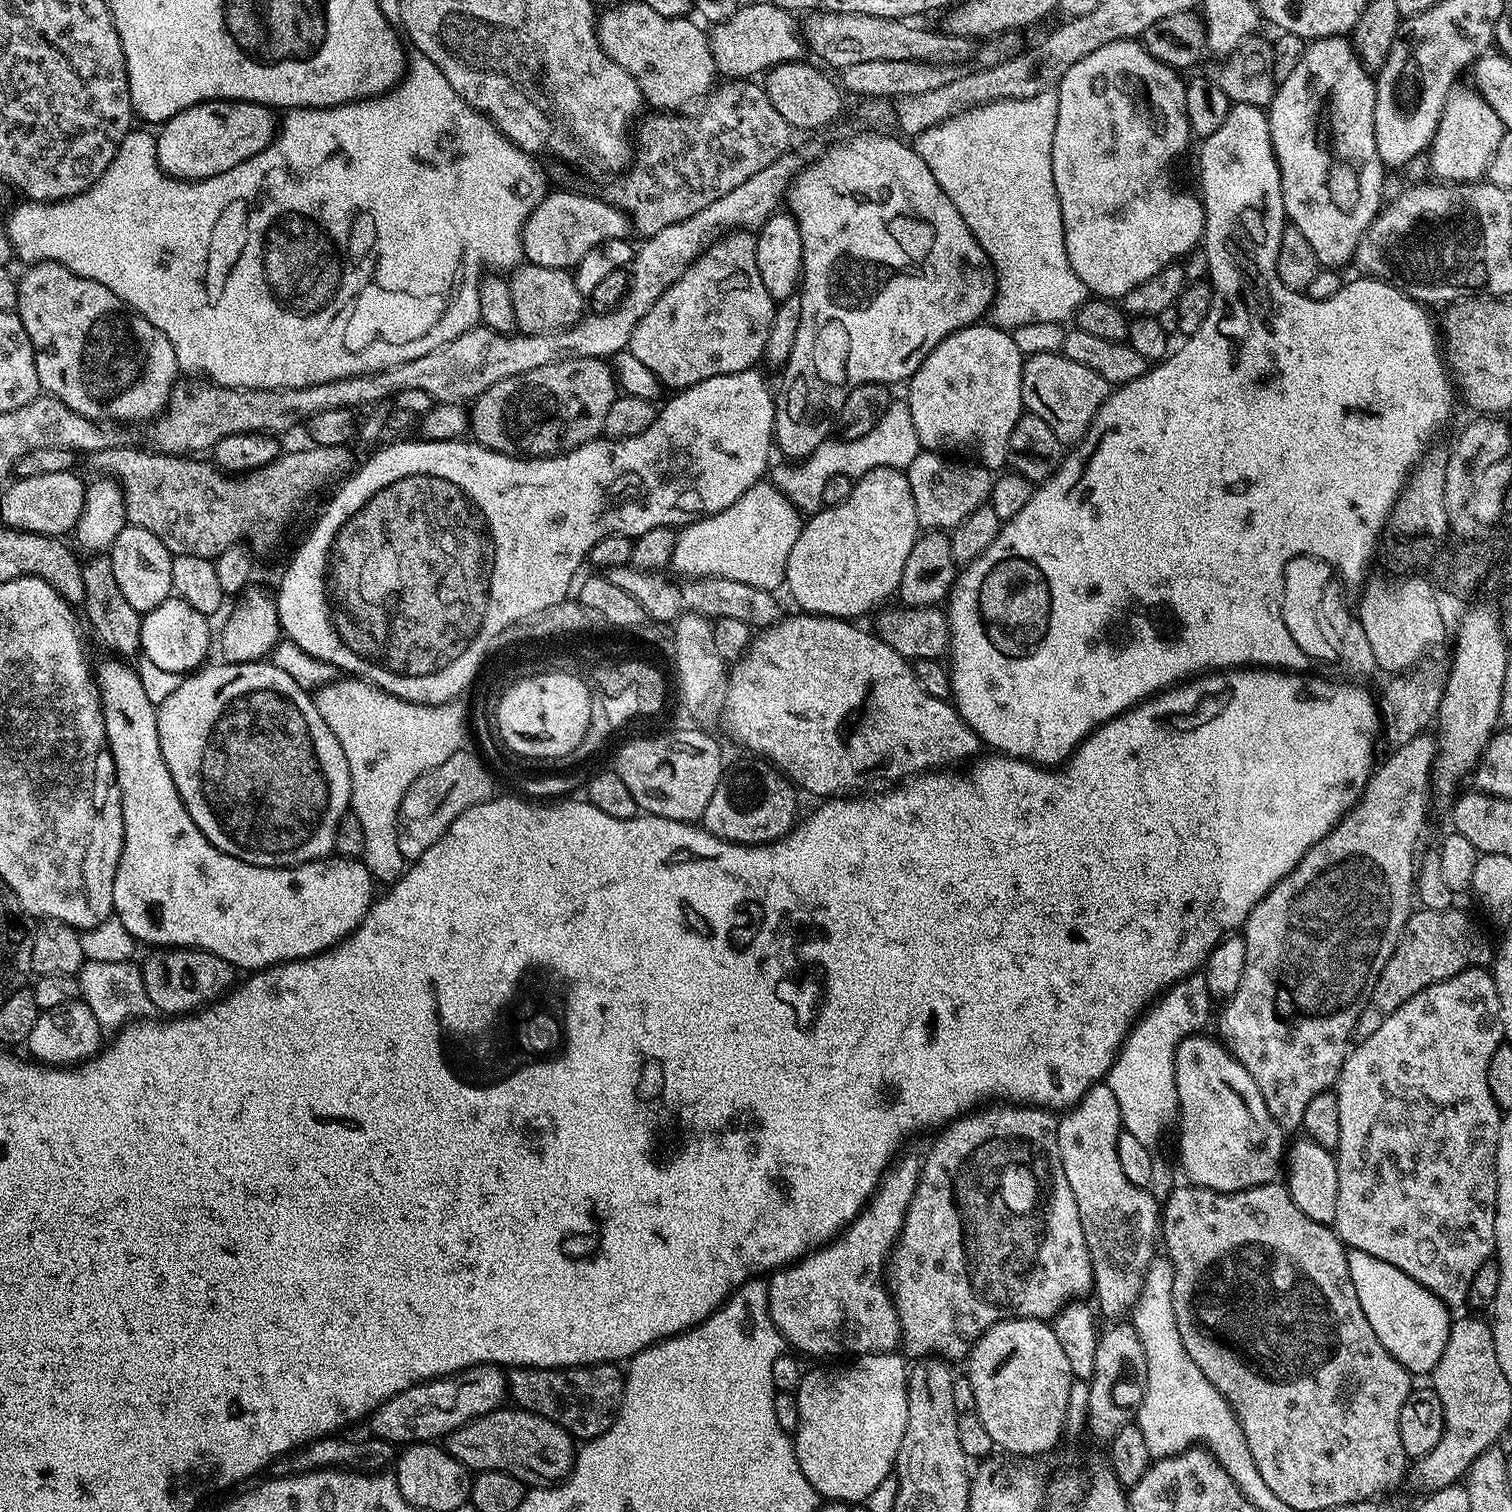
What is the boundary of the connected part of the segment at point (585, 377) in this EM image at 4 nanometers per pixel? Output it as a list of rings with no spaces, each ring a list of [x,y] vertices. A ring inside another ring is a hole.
[[[594,356],[568,357],[488,387],[471,405],[469,429],[477,443],[496,452],[525,458],[559,455],[595,440],[603,433],[607,411],[617,395],[615,373],[605,359]]]

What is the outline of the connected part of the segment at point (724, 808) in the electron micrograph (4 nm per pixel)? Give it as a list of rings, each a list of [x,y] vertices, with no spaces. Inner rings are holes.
[[[748,758],[740,760],[737,764],[729,763],[720,775],[718,786],[710,798],[702,817],[702,826],[710,834],[722,838],[726,842],[735,844],[772,844],[780,840],[786,833],[792,831],[797,823],[796,795],[797,789],[786,779],[779,768],[773,766],[763,758]]]

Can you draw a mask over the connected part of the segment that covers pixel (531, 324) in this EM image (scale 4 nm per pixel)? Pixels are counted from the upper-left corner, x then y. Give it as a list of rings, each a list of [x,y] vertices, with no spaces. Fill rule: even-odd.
[[[524,262],[511,273],[508,285],[510,299],[514,302],[516,326],[525,336],[571,328],[585,315],[586,298],[578,290],[576,277],[569,269]]]

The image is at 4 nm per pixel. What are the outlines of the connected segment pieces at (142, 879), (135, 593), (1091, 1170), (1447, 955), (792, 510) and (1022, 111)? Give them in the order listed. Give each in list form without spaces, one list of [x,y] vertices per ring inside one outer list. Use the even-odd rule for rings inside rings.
[[[108,658],[94,668],[96,684],[100,688],[100,705],[104,715],[104,725],[106,726],[106,738],[108,739],[108,749],[112,752],[114,766],[116,767],[116,785],[120,787],[120,797],[122,798],[122,818],[124,819],[124,845],[122,854],[118,862],[118,870],[114,874],[114,894],[112,895],[112,911],[115,919],[130,930],[130,934],[141,945],[159,946],[160,948],[201,948],[203,952],[218,954],[226,962],[230,962],[237,970],[259,970],[261,968],[271,968],[273,964],[284,964],[287,960],[301,960],[307,956],[317,956],[327,948],[346,939],[352,931],[360,925],[366,918],[368,909],[374,903],[372,887],[374,881],[370,870],[366,870],[363,859],[360,858],[325,858],[322,860],[311,860],[305,864],[295,864],[293,868],[267,868],[266,866],[254,866],[250,862],[242,862],[214,846],[198,830],[194,818],[186,810],[178,790],[174,786],[174,778],[170,778],[170,770],[162,758],[160,749],[160,739],[158,738],[158,718],[156,717],[158,708],[146,698],[146,690],[142,690],[142,683],[139,681],[139,674],[135,667],[127,668],[125,661],[120,658]]]
[[[128,524],[118,534],[118,538],[114,538],[110,549],[114,578],[126,602],[130,602],[136,612],[143,614],[154,610],[154,606],[173,595],[172,558],[172,553],[162,546],[162,542],[158,542],[158,538],[154,538],[154,534],[150,534],[150,530],[136,524]]]
[[[1106,1082],[1088,1088],[1082,1099],[1059,1117],[1056,1126],[1062,1170],[1066,1170],[1066,1182],[1074,1190],[1082,1234],[1086,1234],[1092,1259],[1094,1304],[1101,1317],[1116,1316],[1112,1318],[1127,1317],[1136,1305],[1162,1232],[1162,1208],[1156,1197],[1148,1188],[1134,1186],[1122,1174],[1118,1162],[1121,1131],[1118,1098],[1114,1098],[1114,1090]]]
[[[1453,906],[1446,910],[1430,910],[1421,907],[1408,917],[1398,946],[1394,954],[1390,954],[1390,962],[1386,962],[1374,986],[1372,1001],[1364,1007],[1358,1018],[1355,1031],[1357,1037],[1374,1034],[1374,1030],[1386,1022],[1390,1013],[1398,1010],[1402,1002],[1414,998],[1418,990],[1434,982],[1442,982],[1467,968],[1483,968],[1493,963],[1493,945],[1488,945],[1483,930],[1466,913],[1459,912],[1458,908]]]
[[[893,402],[882,414],[878,426],[857,440],[829,438],[816,450],[799,462],[780,462],[771,469],[770,477],[784,491],[784,496],[772,484],[755,484],[742,498],[726,510],[712,516],[704,516],[679,529],[674,546],[671,570],[680,578],[721,576],[734,582],[746,582],[746,586],[758,586],[770,593],[784,584],[786,562],[790,549],[798,542],[802,527],[802,515],[819,512],[824,499],[822,486],[835,476],[859,478],[875,468],[907,470],[910,462],[921,452],[918,434],[914,430],[914,418],[910,418],[907,403]]]
[[[1049,90],[1038,94],[1034,98],[1022,98],[1021,100],[995,100],[989,104],[978,104],[975,108],[966,110],[930,130],[926,130],[921,136],[915,137],[914,147],[918,158],[930,166],[930,174],[934,174],[938,186],[946,190],[946,198],[954,202],[958,214],[962,214],[962,222],[970,226],[970,234],[978,238],[982,250],[986,250],[992,267],[996,270],[996,294],[990,309],[990,320],[997,328],[1013,330],[1027,323],[1034,322],[1068,322],[1075,317],[1076,311],[1089,299],[1088,287],[1074,274],[1070,266],[1070,258],[1066,250],[1066,238],[1064,237],[1064,222],[1062,220],[1062,206],[1058,198],[1058,190],[1054,184],[1054,170],[1052,169],[1052,147],[1054,146],[1054,126],[1058,122],[1058,98],[1055,91]]]

